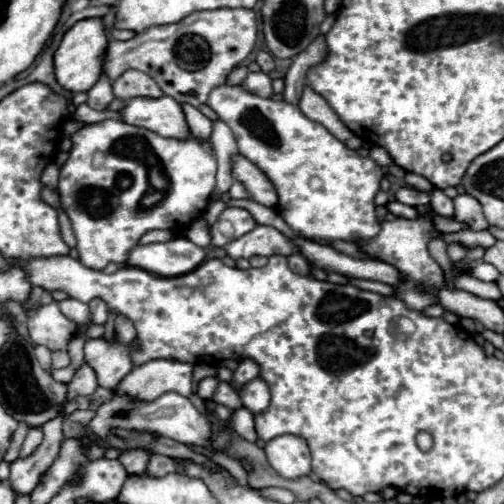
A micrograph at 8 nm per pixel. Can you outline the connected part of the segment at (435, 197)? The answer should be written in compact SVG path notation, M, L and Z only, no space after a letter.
M433 190L431 192L431 208L433 212L445 216L445 218L451 218L453 216L453 200L447 198L443 194L443 190Z

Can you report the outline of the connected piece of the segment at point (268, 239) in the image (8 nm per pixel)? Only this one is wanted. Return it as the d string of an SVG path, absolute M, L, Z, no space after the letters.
M255 226L249 234L229 240L223 246L223 250L233 260L251 256L273 256L273 254L289 256L297 252L297 248L289 242L289 238L271 226Z

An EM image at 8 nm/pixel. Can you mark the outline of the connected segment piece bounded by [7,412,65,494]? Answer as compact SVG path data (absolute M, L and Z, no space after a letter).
M63 412L43 424L43 442L41 446L29 456L29 458L17 458L11 462L9 470L9 488L17 494L31 494L33 488L39 484L39 476L53 464L53 460L59 454L61 440L65 438L61 432L61 416Z

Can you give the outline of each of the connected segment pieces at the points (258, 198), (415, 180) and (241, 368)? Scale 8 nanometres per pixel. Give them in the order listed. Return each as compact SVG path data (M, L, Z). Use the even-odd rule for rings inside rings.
M241 154L233 156L231 174L233 174L233 178L237 182L241 182L245 186L247 194L251 196L251 200L255 200L255 202L259 202L263 206L277 206L277 192L275 192L273 184L245 156L241 156Z
M405 174L403 180L405 180L409 186L417 188L417 190L423 190L423 192L431 192L431 190L433 190L433 184L431 184L427 178L419 176L419 174Z
M243 360L239 366L237 366L237 370L233 372L233 380L231 380L231 386L239 392L247 382L251 382L253 378L257 378L259 374L259 366L253 362L253 360Z

